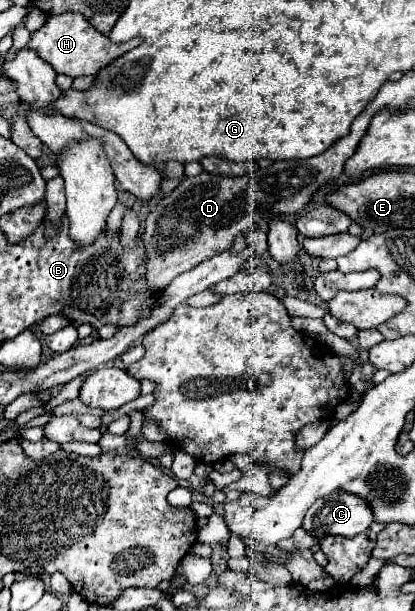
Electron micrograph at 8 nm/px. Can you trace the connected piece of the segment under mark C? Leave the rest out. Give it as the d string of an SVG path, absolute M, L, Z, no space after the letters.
M335 491L327 497L317 499L305 519L303 529L311 531L317 539L327 535L341 535L341 537L355 537L371 527L375 521L373 509L367 499L347 493Z

